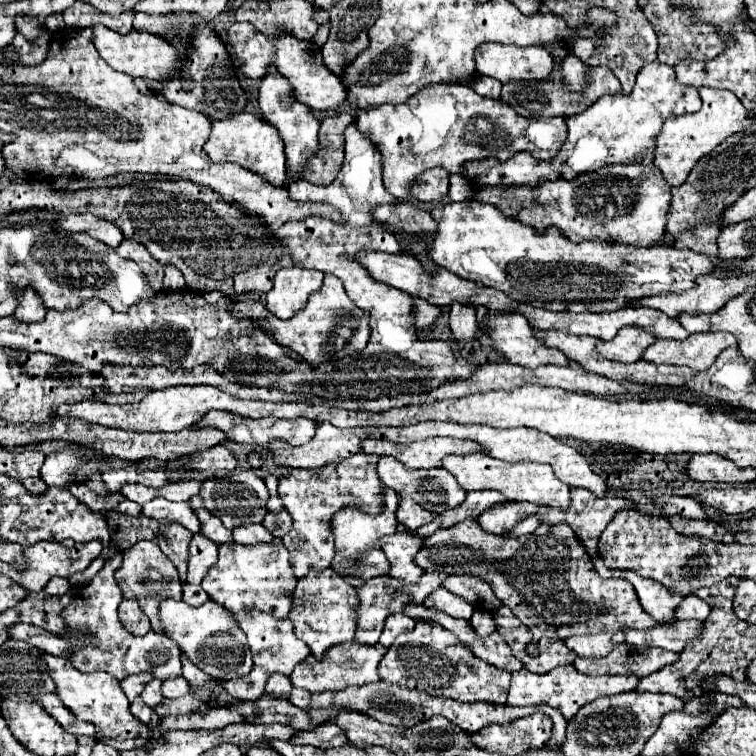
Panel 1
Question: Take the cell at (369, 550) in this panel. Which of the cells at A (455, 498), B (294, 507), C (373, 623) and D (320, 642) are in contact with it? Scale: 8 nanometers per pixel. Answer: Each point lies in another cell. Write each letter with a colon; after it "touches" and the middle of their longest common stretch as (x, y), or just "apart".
A: touches (394, 491)
B: touches (359, 509)
C: touches (376, 576)
D: touches (336, 572)

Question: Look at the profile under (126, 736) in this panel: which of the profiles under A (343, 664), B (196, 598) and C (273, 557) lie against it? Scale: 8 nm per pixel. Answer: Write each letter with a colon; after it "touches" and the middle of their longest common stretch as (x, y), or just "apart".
A: apart
B: apart
C: apart

